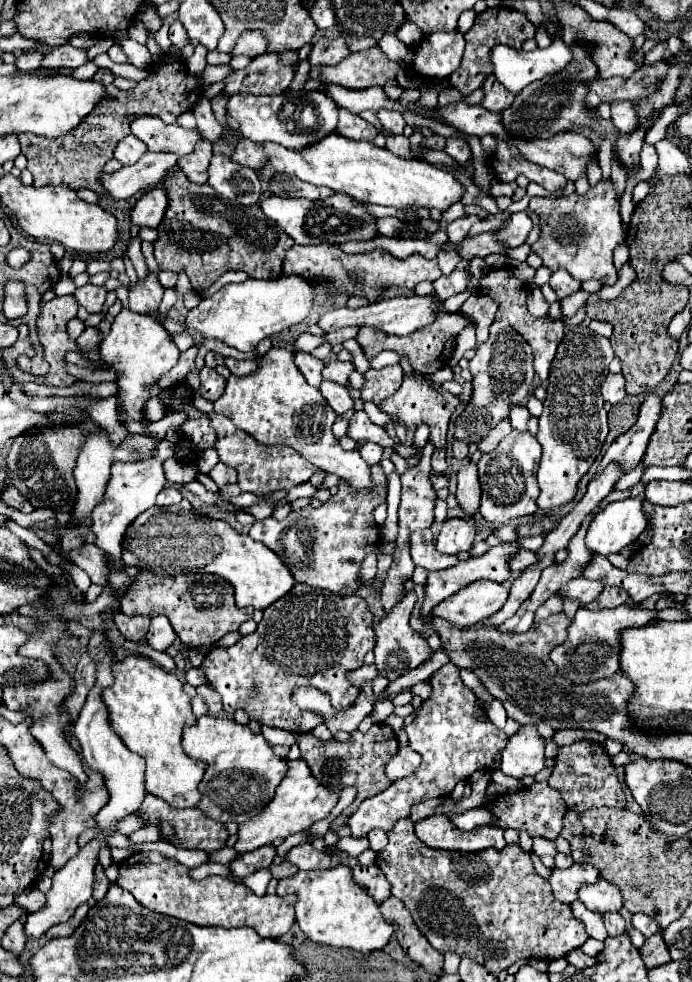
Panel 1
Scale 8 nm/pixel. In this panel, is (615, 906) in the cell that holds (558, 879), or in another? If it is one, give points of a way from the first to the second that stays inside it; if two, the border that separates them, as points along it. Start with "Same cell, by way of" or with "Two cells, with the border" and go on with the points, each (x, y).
Two cells, with the border (578, 899), (578, 889), (584, 883), (592, 884), (598, 882), (600, 879)

